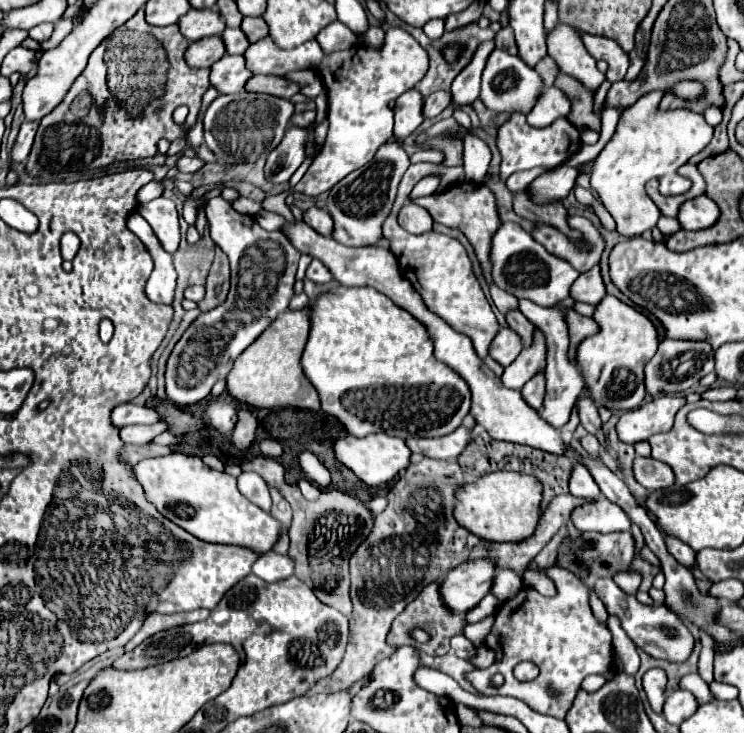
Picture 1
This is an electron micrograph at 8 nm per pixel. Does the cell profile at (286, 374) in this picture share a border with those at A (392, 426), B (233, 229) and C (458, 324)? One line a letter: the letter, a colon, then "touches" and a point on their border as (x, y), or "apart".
A: touches (301, 363)
B: touches (253, 341)
C: apart

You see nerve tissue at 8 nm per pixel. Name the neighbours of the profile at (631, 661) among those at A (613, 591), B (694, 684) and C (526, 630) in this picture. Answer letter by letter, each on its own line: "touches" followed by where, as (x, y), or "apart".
A: touches (624, 629)
B: apart
C: touches (611, 638)

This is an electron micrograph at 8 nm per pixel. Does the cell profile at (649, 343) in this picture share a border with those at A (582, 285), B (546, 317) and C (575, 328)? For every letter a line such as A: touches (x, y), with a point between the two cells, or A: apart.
A: touches (600, 301)
B: touches (581, 373)
C: touches (587, 337)

